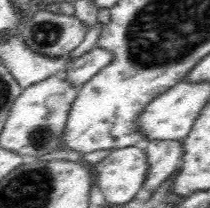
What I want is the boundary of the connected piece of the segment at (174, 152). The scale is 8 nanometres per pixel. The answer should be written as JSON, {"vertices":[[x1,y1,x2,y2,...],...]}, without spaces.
{"vertices":[[150,138,147,155,150,156,151,176,144,187,158,186,174,170,183,165,185,138]]}

